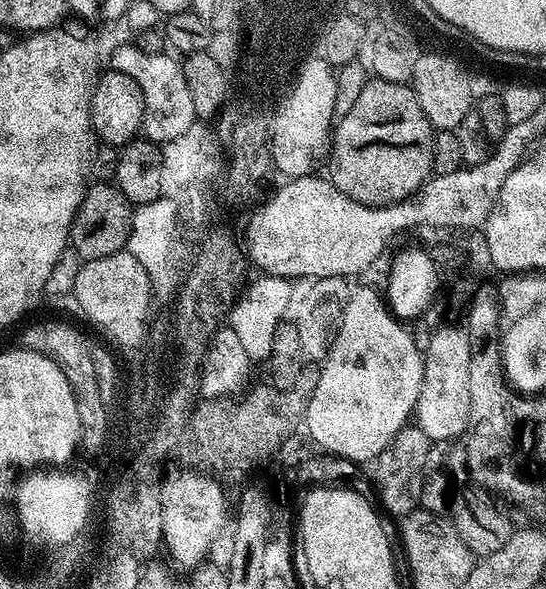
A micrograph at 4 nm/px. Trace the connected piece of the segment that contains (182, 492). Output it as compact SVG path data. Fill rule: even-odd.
M177 477L177 481L169 481L169 485L165 485L165 524L161 527L161 535L164 548L167 551L169 548L171 560L186 561L190 567L197 567L210 556L209 548L226 528L221 523L221 494L217 493L217 485L213 485L213 481L205 481L205 477Z

